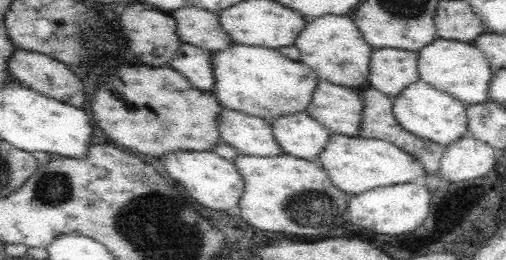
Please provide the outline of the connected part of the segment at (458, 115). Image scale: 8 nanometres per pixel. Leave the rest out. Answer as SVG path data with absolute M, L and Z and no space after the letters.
M420 79L404 87L404 91L398 95L392 96L392 112L400 127L408 133L440 145L452 145L468 133L465 104Z

